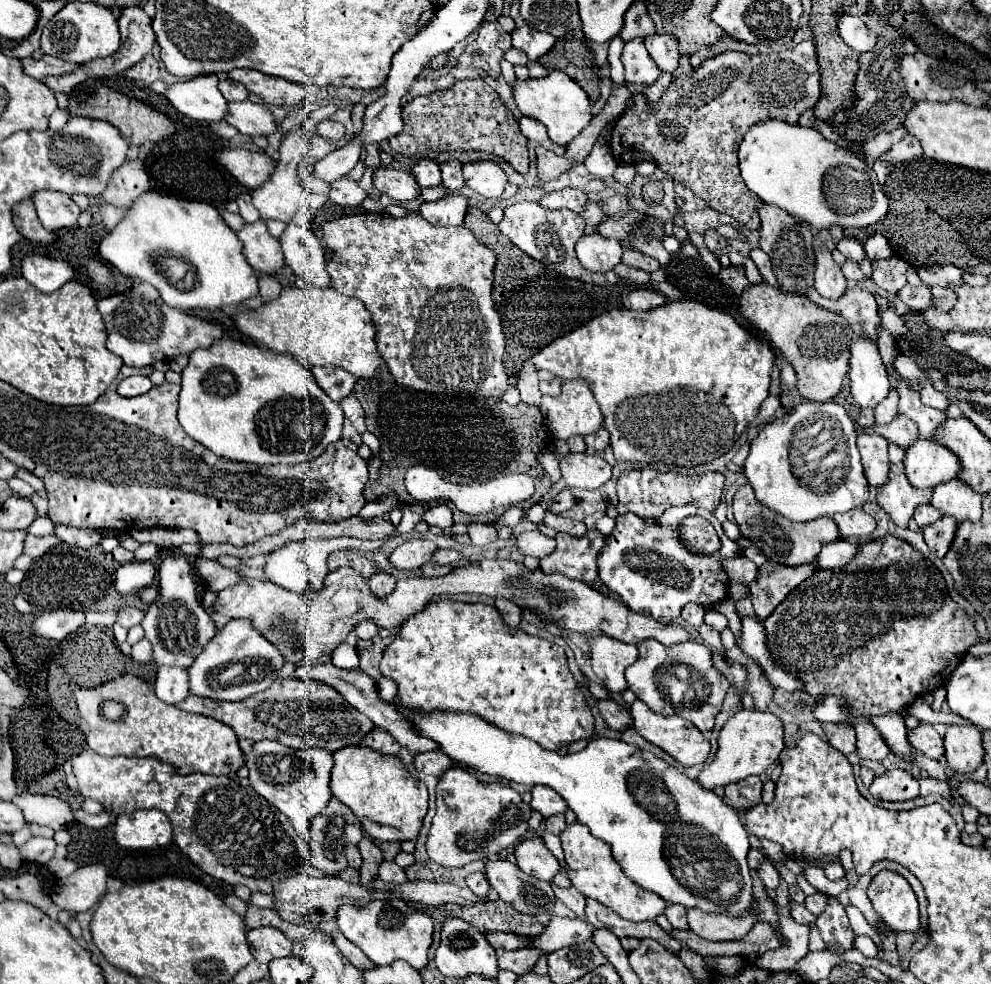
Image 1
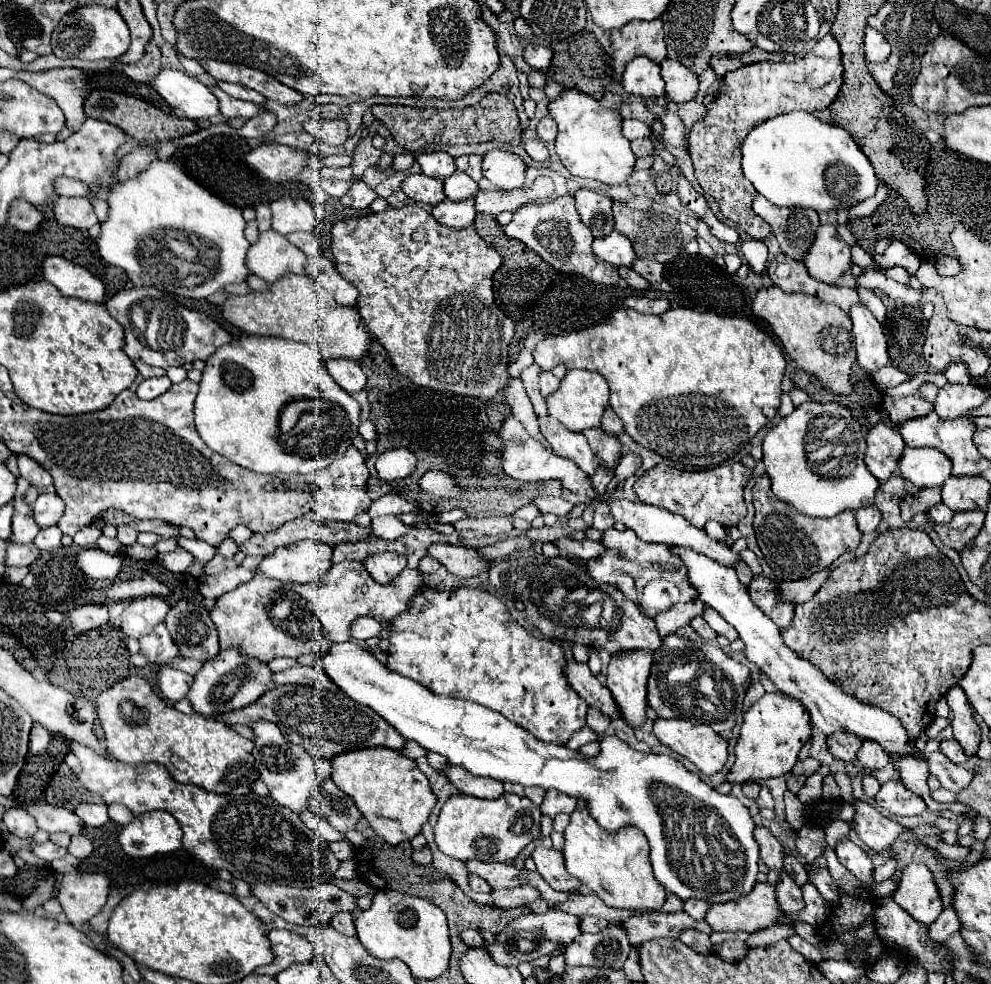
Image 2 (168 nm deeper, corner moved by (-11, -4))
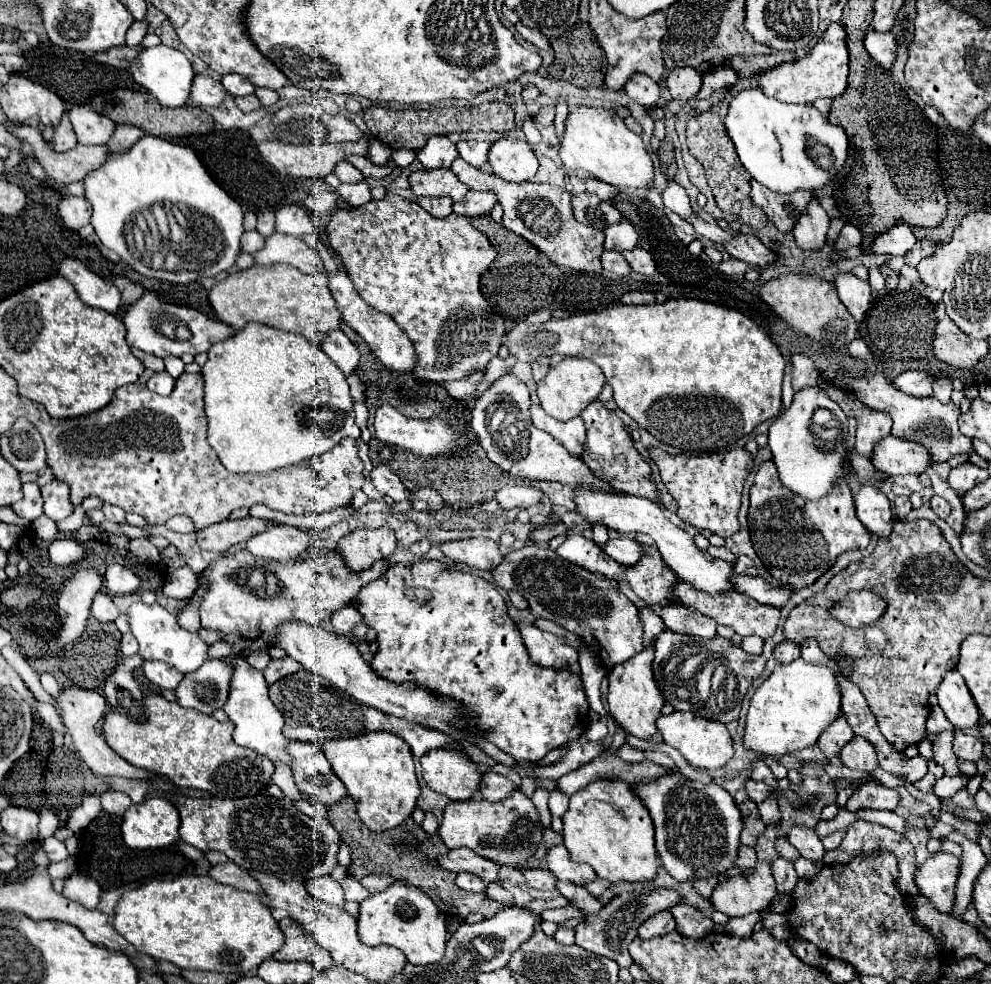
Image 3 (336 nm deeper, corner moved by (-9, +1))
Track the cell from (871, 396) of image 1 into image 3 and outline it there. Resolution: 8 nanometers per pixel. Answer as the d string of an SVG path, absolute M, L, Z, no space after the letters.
M839 273L833 279L839 299L845 303L849 313L861 323L869 305L871 305L871 289L867 281L861 281L853 273Z

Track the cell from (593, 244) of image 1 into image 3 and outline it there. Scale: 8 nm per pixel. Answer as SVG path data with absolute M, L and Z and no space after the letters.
M621 221L605 229L605 249L627 251L627 249L633 249L637 241L639 241L639 233L629 221Z

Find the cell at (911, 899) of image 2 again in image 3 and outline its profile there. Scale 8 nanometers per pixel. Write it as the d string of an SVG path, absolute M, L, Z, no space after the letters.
M933 853L915 875L915 883L921 895L929 897L933 905L943 911L951 913L955 905L955 885L959 877L961 859L953 853Z

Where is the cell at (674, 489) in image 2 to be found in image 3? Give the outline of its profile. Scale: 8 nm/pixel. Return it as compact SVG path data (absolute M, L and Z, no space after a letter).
M651 447L651 459L659 467L661 481L665 483L667 491L679 505L677 517L683 523L689 523L697 529L717 533L719 537L727 539L739 531L737 511L741 505L741 489L745 477L753 469L754 459L743 447L736 447L726 453L711 453L705 455L671 455Z

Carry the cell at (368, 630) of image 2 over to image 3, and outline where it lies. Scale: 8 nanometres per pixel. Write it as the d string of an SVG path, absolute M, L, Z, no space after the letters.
M351 605L339 609L337 613L331 615L331 625L333 625L333 631L335 631L335 633L347 633L347 631L351 631L355 625L359 625L359 623L363 623L363 621L361 621L361 615L359 615L357 609L351 607Z

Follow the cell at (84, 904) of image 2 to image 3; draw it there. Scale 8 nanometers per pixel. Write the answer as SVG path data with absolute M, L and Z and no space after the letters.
M73 873L63 887L63 897L87 907L87 909L95 909L101 897L101 889L97 885L97 881L93 877L85 877L79 873Z

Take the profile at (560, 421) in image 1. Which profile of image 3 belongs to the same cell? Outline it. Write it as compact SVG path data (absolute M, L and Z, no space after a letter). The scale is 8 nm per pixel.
M567 357L549 367L545 379L539 381L539 385L537 385L537 397L541 401L541 407L549 415L553 415L561 421L569 421L569 419L577 417L591 401L597 399L603 385L605 385L605 377L593 361L583 359L583 357Z

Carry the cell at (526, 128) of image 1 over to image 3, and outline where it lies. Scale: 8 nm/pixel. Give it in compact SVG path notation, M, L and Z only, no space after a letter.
M541 107L539 113L533 117L533 121L537 125L553 125L553 119L555 119L555 107Z

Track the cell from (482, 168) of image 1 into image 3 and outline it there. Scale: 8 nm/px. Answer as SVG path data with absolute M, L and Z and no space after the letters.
M515 135L503 137L493 143L489 163L497 177L513 183L529 181L537 173L537 157L525 139Z

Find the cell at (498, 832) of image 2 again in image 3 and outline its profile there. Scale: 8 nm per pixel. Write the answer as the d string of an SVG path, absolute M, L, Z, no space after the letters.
M521 791L499 803L455 801L445 807L437 833L449 849L469 847L497 865L509 865L515 869L525 869L529 857L533 857L531 851L543 841L543 827L537 809L533 801Z

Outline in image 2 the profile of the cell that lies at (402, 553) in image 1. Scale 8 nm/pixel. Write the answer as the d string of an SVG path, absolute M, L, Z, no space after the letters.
M435 542L427 548L427 556L437 558L449 572L455 576L467 578L479 574L489 562L479 558L479 554L473 548L459 548L443 542Z

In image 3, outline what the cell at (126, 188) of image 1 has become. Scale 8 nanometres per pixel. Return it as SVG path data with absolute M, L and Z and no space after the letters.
M117 125L113 137L107 141L107 147L117 153L117 151L127 149L127 147L133 145L135 141L139 141L143 135L145 135L145 133L143 133L143 129L139 129L139 127L133 127L133 125Z

